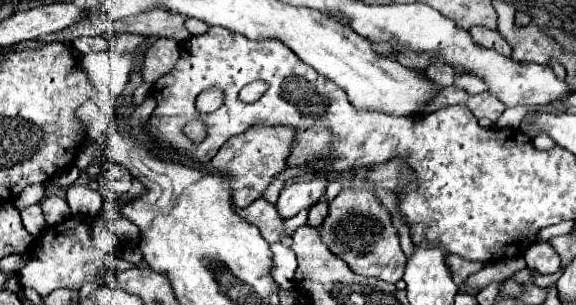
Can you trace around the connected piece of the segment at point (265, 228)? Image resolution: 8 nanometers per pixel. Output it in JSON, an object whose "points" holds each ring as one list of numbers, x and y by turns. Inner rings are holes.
{"points":[[263,199,253,201,249,207,237,209,235,211,247,219,253,221,255,227,259,227,261,237,269,244,281,243,283,237,289,237,297,227,307,223,307,211,301,211,299,215,295,215,293,219,282,219,278,214,275,205,265,203]]}

